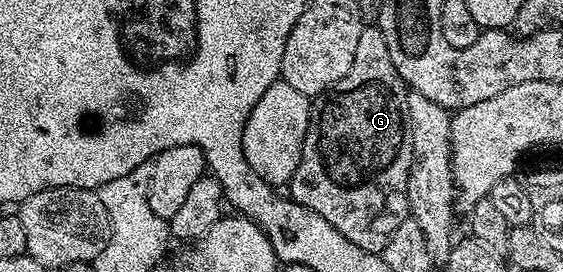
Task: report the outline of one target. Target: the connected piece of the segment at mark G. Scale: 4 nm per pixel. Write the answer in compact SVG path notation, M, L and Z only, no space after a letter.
M376 24L362 25L359 32L359 41L355 43L355 60L351 60L351 68L347 68L347 76L343 76L343 80L339 80L330 90L325 90L312 99L309 107L307 136L303 140L303 152L299 156L299 164L295 168L293 179L287 184L288 197L298 202L299 205L307 207L312 214L323 216L323 220L327 220L327 224L331 224L331 228L335 228L343 236L347 236L347 240L351 240L351 244L359 244L359 248L363 248L372 254L381 254L385 249L387 240L395 232L395 228L399 228L399 224L403 224L405 219L410 217L407 180L411 172L412 159L413 145L411 144L411 132L409 131L405 81L401 79L394 62L391 61L391 51L387 49L387 40L383 40L381 27Z

